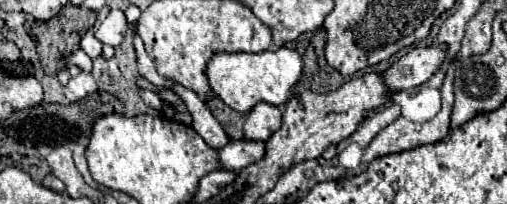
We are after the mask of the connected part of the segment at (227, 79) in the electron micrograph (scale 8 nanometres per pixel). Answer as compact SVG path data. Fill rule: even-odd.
M288 47L268 49L262 53L214 53L206 67L208 83L216 97L240 113L248 113L256 103L266 101L284 105L302 75L302 57Z

